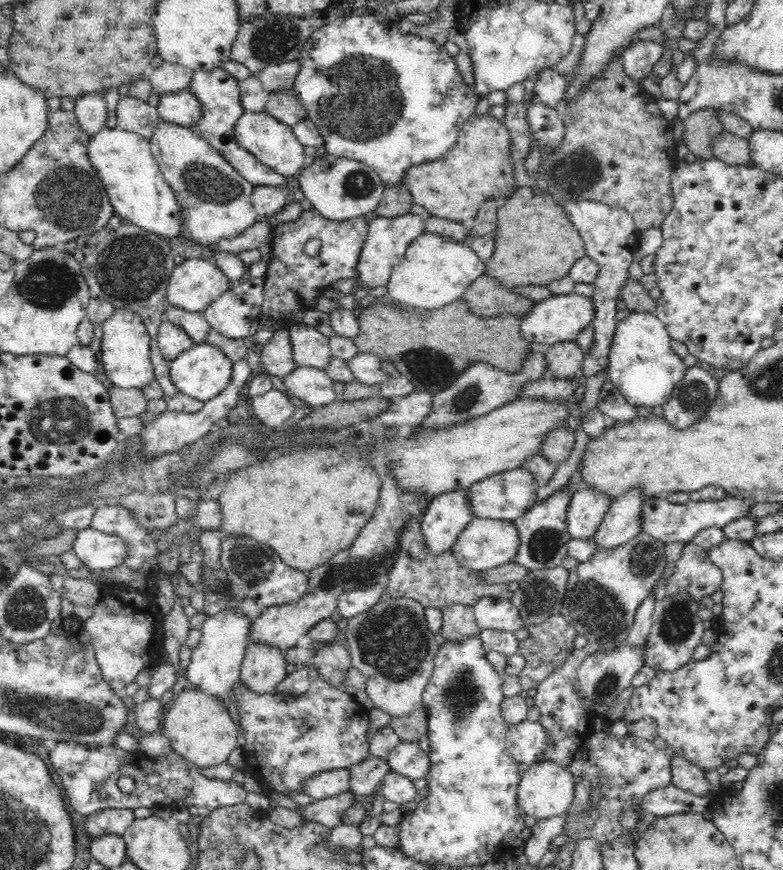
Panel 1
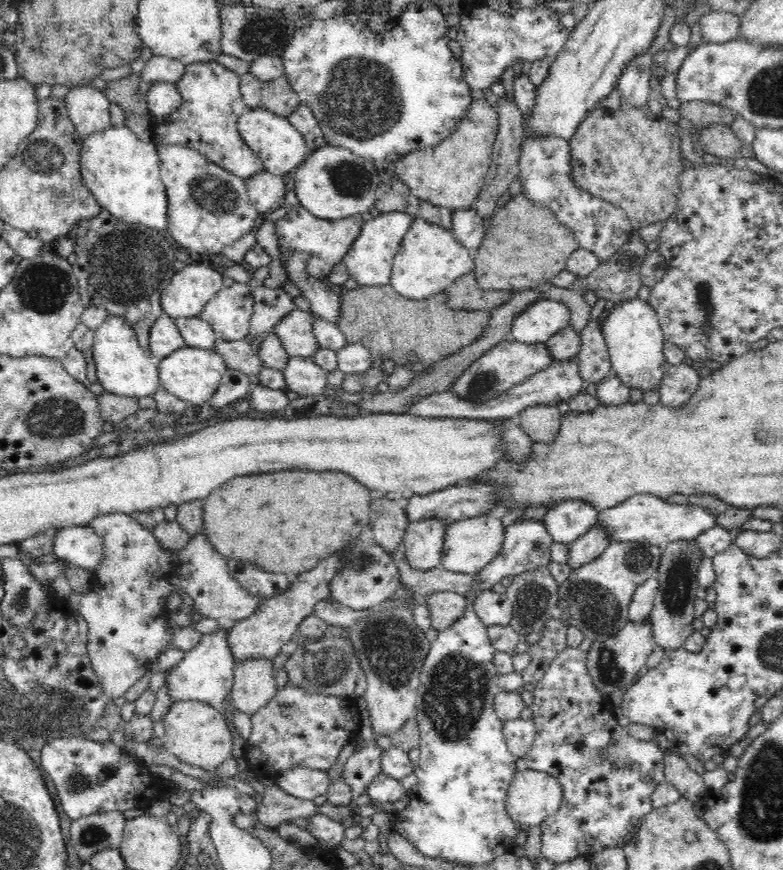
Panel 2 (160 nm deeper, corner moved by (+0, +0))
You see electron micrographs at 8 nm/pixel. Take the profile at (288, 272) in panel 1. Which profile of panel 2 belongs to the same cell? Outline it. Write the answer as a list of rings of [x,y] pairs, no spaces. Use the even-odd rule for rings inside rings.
[[[301,204],[292,207],[284,218],[275,222],[281,254],[302,253],[305,255],[304,273],[313,280],[328,279],[336,264],[344,261],[356,238],[360,236],[363,224],[361,215],[342,217],[335,221],[318,218]]]

